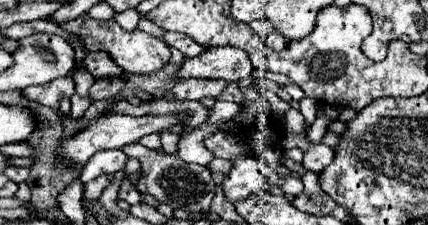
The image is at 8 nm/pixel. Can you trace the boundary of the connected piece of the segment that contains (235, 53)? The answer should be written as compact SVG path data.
M207 48L201 56L183 62L177 78L223 78L227 82L241 80L249 76L253 64L249 64L249 54L241 48Z

